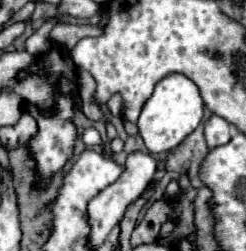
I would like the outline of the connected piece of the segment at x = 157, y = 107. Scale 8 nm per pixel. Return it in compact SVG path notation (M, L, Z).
M169 74L157 82L151 98L143 104L137 126L149 152L157 154L169 152L175 146L179 146L197 128L201 118L203 118L203 100L199 96L197 84L183 74Z

